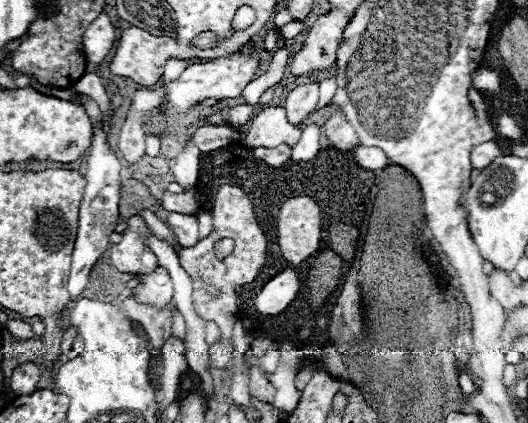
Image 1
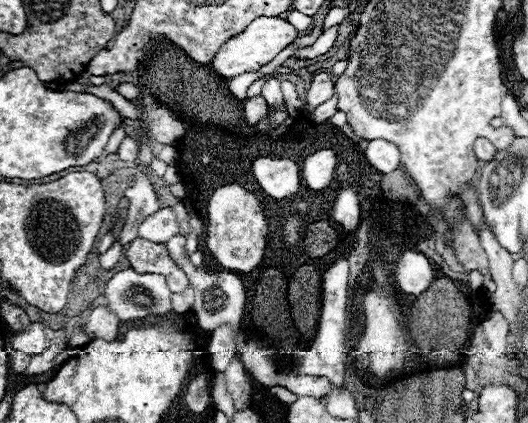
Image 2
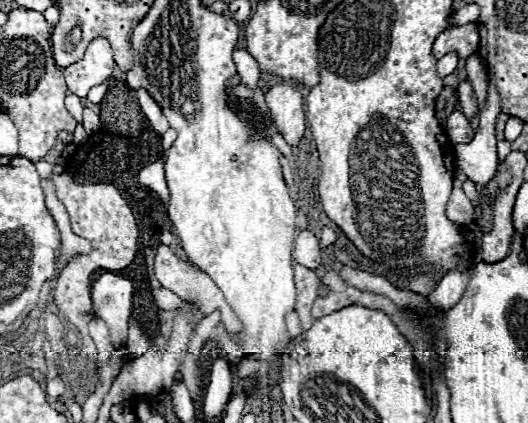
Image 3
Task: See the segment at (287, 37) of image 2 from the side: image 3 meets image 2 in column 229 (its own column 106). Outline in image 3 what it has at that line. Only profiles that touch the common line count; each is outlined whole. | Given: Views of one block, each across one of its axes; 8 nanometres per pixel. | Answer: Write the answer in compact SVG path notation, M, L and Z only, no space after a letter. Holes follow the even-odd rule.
M94 38L82 60L64 68L68 90L78 98L86 98L88 90L106 82L114 70L112 48L104 38Z

